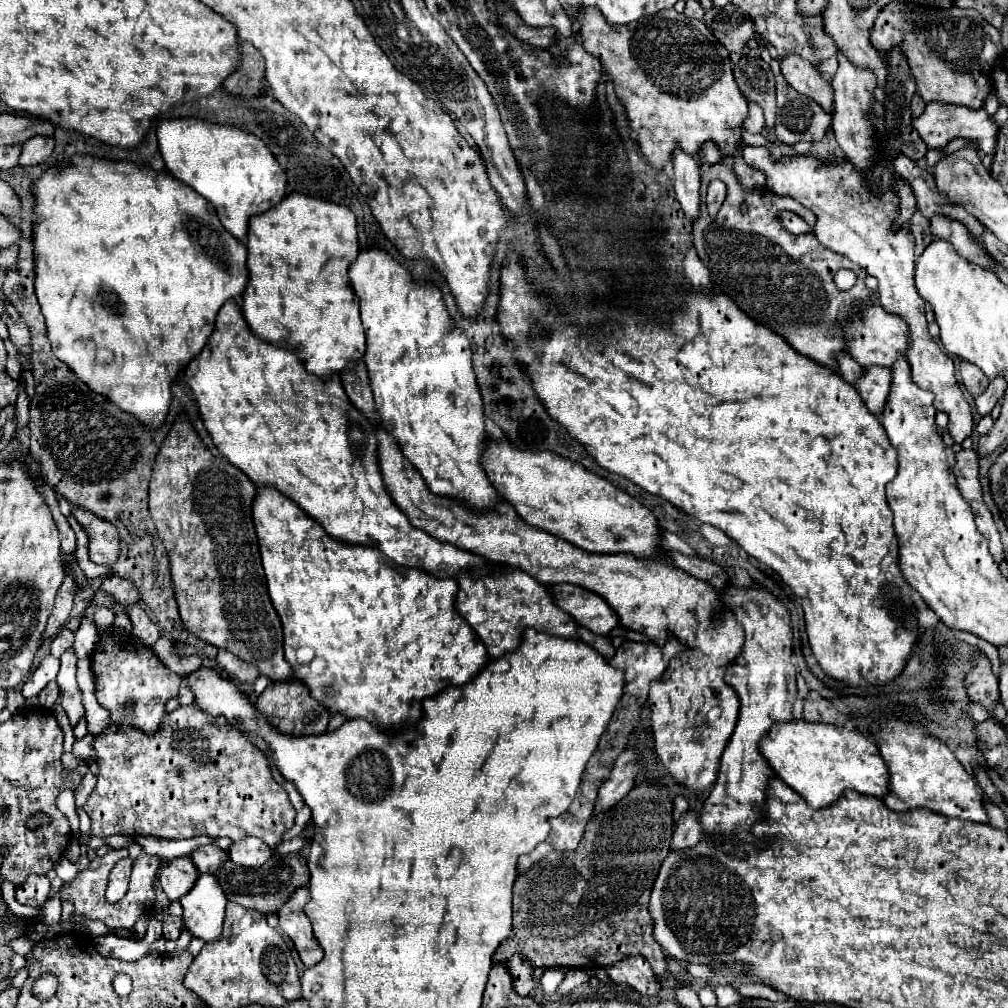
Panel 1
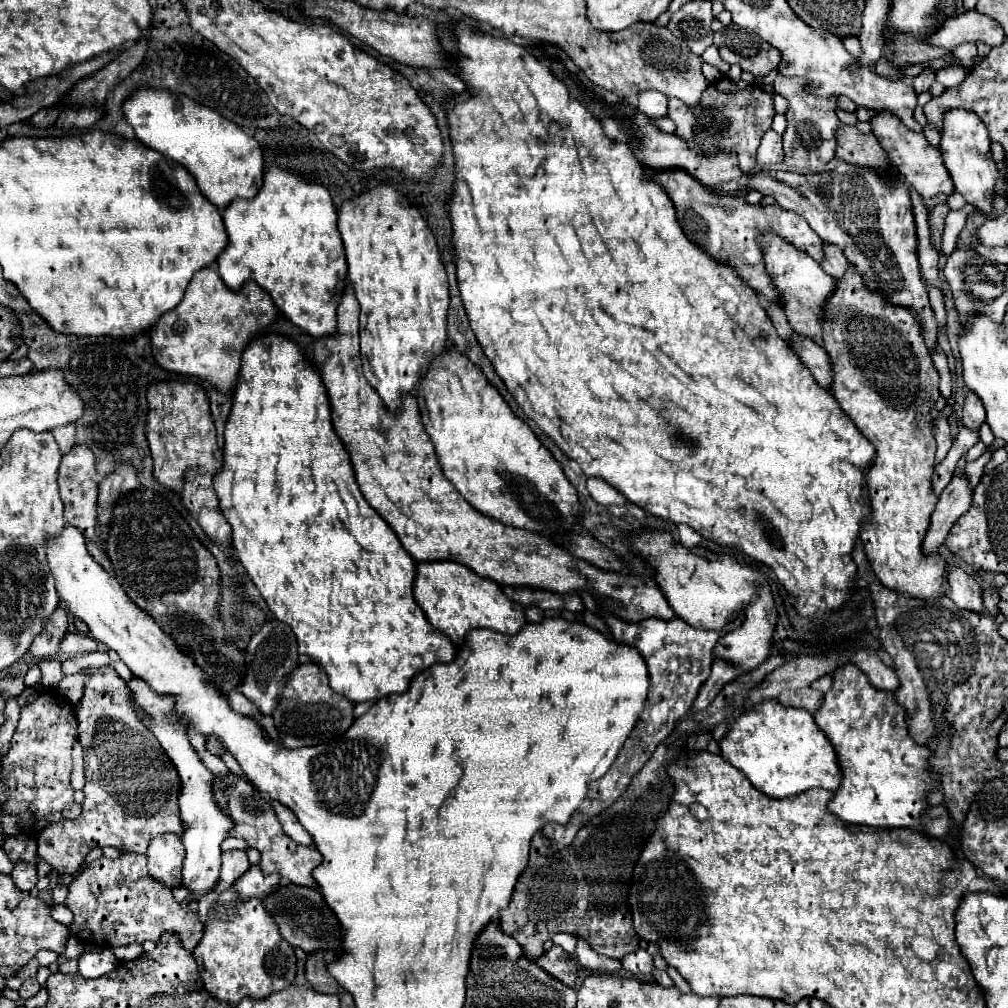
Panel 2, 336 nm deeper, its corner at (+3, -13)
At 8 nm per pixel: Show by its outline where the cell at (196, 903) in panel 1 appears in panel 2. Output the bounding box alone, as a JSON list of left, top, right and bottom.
[129,678,233,898]

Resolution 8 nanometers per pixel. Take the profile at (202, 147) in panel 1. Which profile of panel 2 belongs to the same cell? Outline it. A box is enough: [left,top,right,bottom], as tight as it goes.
[123,90,263,210]

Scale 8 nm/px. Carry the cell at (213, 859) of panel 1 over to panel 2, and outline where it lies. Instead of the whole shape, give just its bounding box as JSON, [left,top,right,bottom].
[235,866,281,900]

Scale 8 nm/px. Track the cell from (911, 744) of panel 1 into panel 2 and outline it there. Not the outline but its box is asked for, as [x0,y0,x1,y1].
[815,664,941,828]

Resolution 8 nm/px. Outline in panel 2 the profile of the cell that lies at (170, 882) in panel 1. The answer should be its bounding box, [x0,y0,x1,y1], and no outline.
[147,834,185,888]

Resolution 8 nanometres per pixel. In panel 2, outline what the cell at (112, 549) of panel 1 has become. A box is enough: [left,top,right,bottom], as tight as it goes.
[59,446,99,540]

